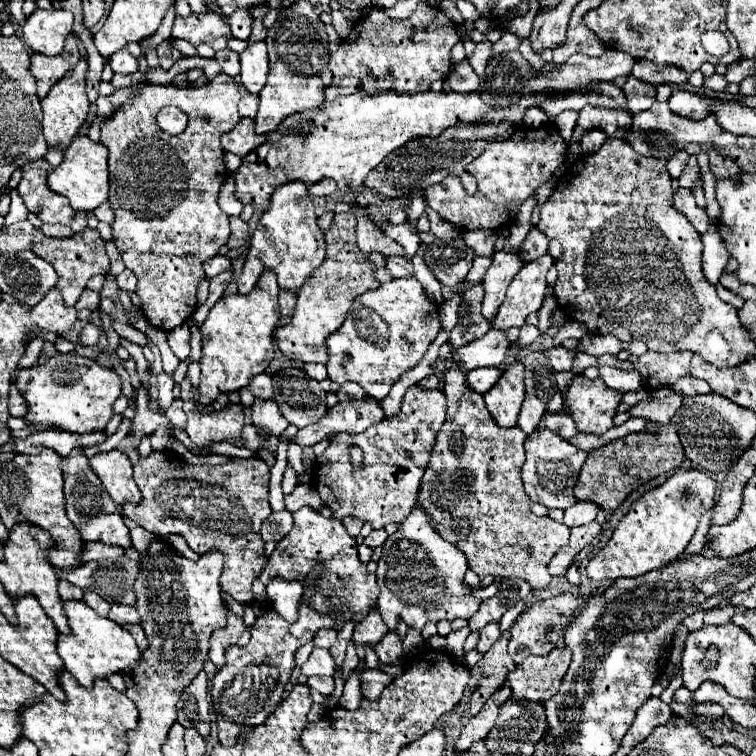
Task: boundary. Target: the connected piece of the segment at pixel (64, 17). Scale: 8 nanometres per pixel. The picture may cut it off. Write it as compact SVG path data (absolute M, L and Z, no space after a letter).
M36 9L22 27L22 41L32 53L42 53L48 57L60 55L64 41L72 31L70 11L44 11Z

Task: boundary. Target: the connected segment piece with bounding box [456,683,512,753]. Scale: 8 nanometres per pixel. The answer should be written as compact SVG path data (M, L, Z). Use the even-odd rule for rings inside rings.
M504 683L504 685L484 703L482 711L464 725L462 735L460 735L460 739L456 741L456 751L462 753L462 751L466 751L472 743L488 737L488 733L490 733L490 729L492 729L492 725L494 725L494 721L496 721L496 717L498 717L500 705L502 705L504 701L508 701L510 695L512 695L512 689L510 689L508 683Z

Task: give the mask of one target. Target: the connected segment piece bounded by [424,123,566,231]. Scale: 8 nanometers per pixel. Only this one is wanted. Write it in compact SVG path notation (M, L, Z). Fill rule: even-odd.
M548 123L542 129L520 127L512 139L504 143L490 143L484 153L468 165L468 173L478 181L478 193L466 195L460 177L450 175L438 185L424 191L428 207L432 207L444 221L462 229L490 229L496 231L516 219L520 205L554 175L554 169L564 161L566 141L558 129Z

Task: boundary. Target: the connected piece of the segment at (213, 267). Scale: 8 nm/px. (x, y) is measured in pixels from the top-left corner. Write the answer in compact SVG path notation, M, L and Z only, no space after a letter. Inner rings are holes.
M216 255L216 257L208 259L208 261L204 261L204 271L206 271L206 277L208 277L208 279L212 279L212 277L216 277L218 273L222 273L222 271L230 269L230 265L232 265L230 257Z

